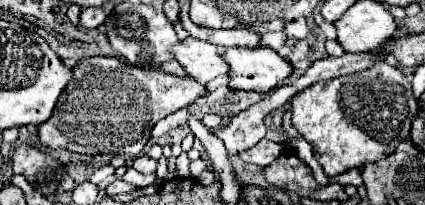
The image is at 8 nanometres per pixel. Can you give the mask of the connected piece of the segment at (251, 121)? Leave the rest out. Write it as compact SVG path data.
M286 80L286 84L276 88L272 92L272 96L266 96L260 102L256 102L254 106L246 108L226 128L222 128L222 140L224 140L224 146L226 146L230 156L240 154L242 150L248 150L248 148L256 146L266 136L264 116L270 110L276 110L276 108L284 106L286 100L296 94L290 84L292 84L292 80L290 82Z

